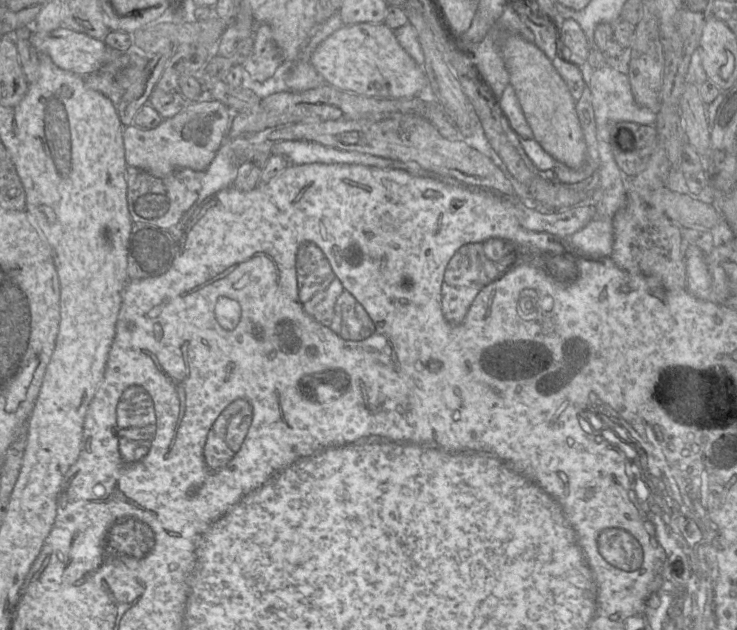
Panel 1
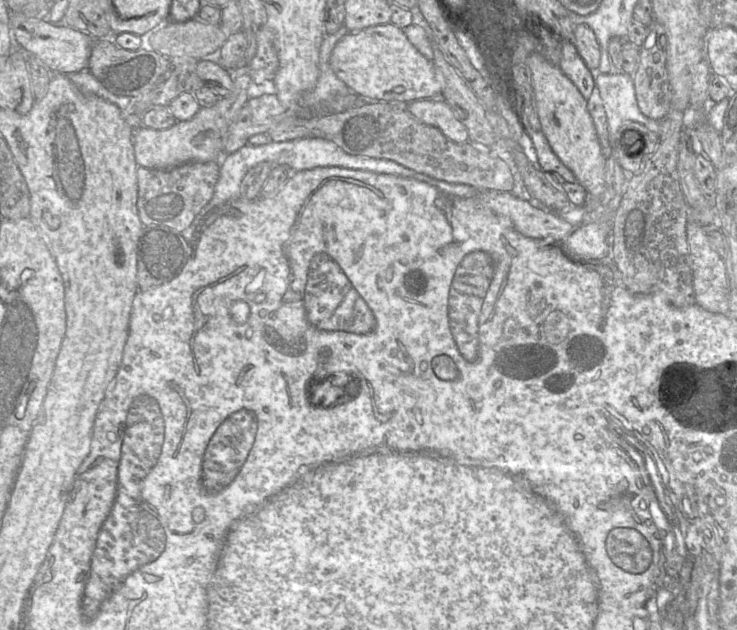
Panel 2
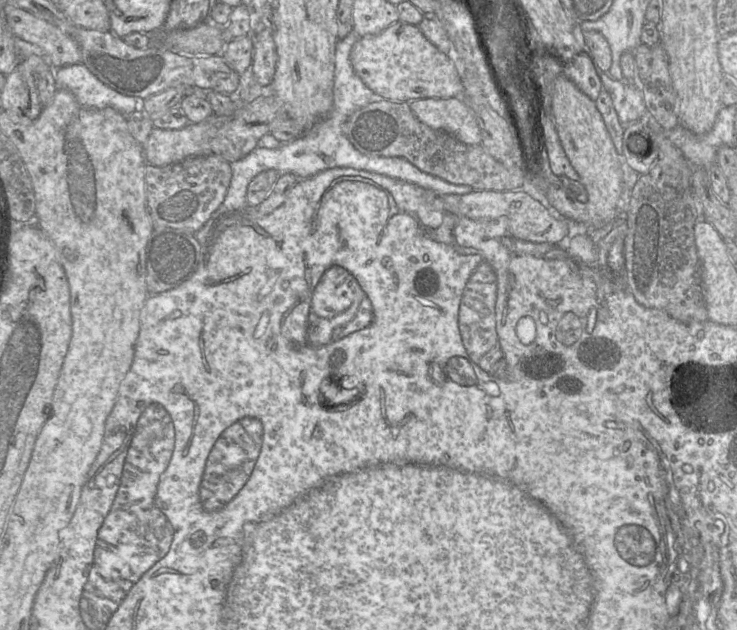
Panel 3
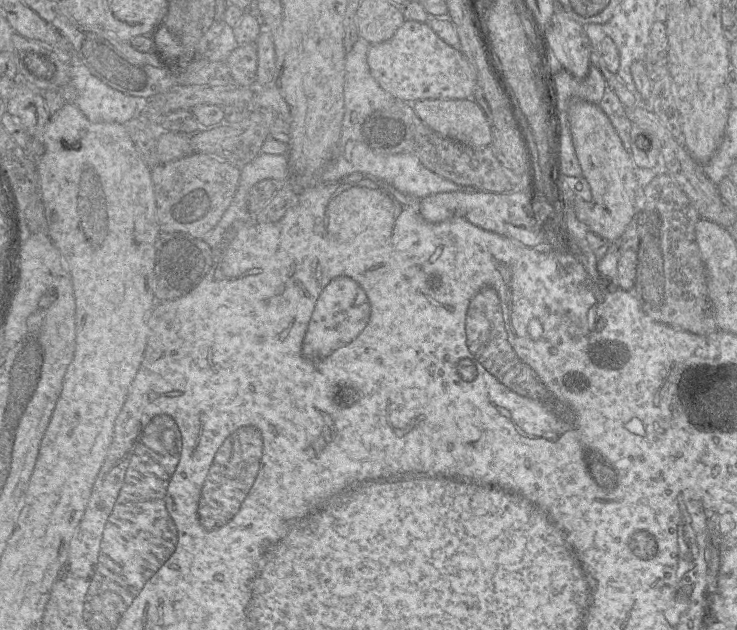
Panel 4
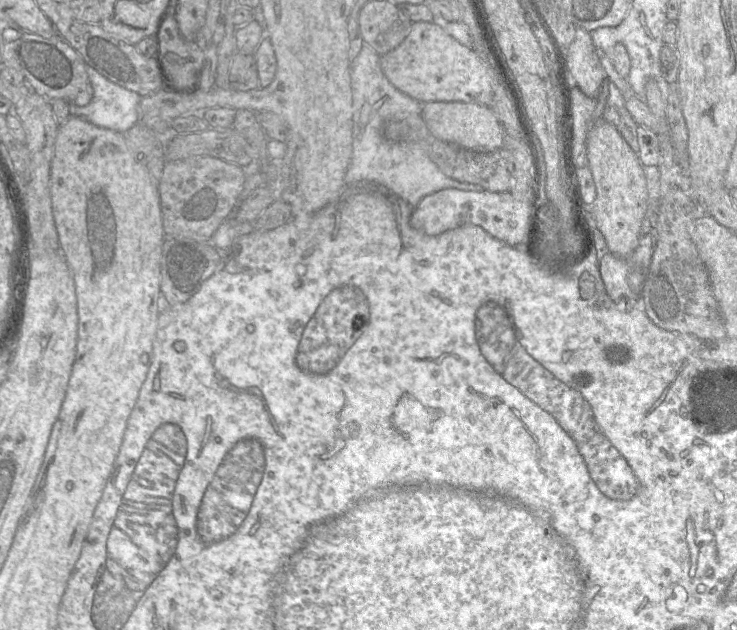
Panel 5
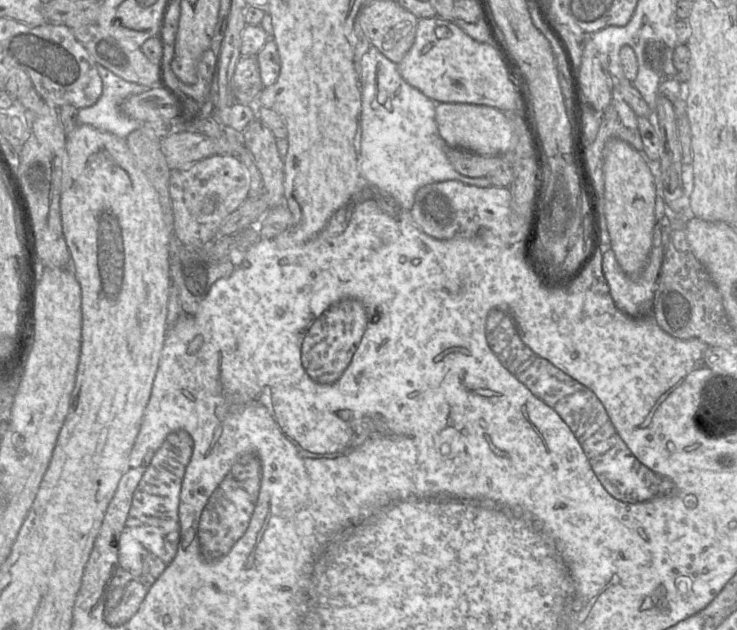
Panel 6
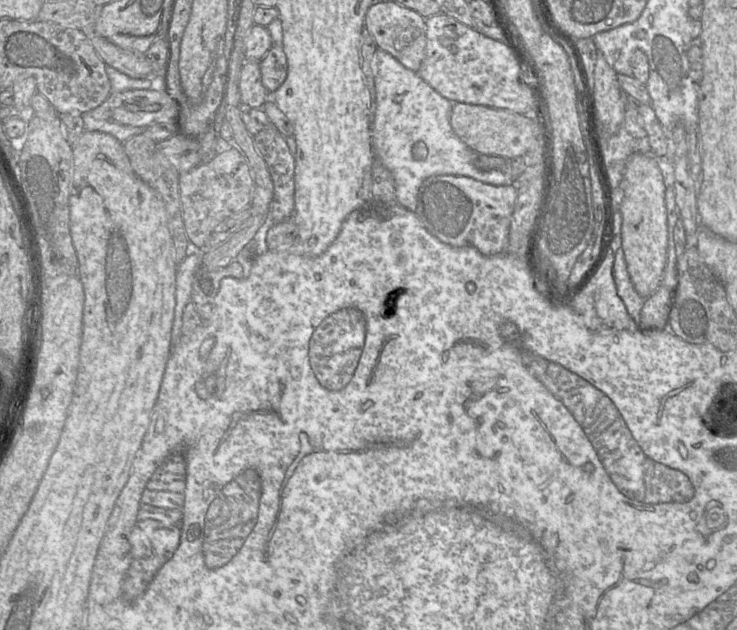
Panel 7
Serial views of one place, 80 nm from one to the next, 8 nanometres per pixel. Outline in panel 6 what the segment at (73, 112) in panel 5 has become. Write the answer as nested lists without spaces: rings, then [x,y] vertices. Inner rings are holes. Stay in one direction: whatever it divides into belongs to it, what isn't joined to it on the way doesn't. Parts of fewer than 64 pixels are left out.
[[[97,65],[97,69],[103,84],[102,94],[93,106],[78,109],[78,121],[126,139],[133,131],[140,129],[143,122],[124,115],[120,106],[129,96],[151,88],[125,81],[101,65]]]

